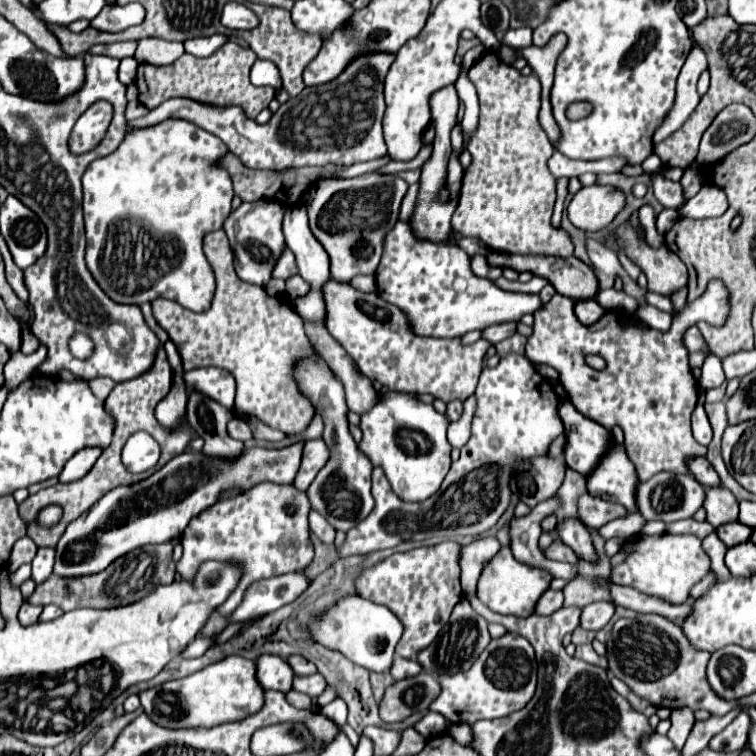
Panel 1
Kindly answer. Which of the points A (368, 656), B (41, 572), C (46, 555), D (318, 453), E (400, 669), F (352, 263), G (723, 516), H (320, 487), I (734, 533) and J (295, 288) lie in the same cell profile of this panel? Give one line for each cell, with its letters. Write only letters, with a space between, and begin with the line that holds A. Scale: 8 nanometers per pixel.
A
B C
D
E
F
G
H
I
J

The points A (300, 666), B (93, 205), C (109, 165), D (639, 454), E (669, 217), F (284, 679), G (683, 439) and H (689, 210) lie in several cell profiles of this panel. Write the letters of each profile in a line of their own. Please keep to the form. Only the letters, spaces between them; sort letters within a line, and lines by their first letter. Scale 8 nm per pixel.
A
B C
D G
E
F
H

